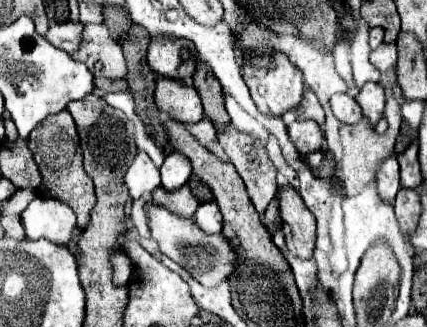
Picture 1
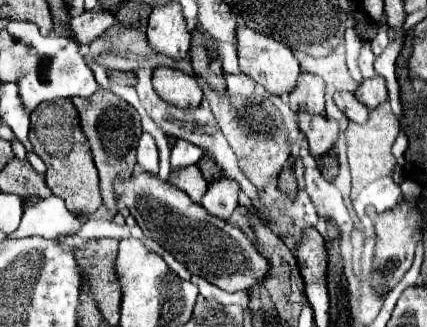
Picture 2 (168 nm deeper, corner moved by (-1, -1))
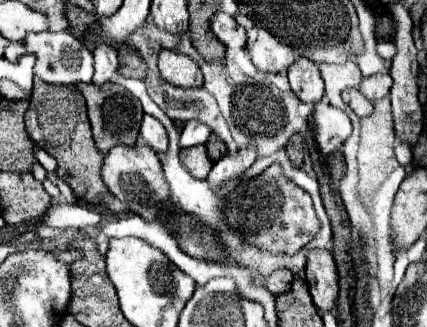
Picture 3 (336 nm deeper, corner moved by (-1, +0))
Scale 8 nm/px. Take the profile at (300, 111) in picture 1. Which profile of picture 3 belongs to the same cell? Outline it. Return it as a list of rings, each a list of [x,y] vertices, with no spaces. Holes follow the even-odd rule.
[[[298,57],[292,63],[292,69],[288,69],[288,79],[294,95],[304,103],[316,103],[324,95],[324,81],[320,77],[320,71],[316,63]]]

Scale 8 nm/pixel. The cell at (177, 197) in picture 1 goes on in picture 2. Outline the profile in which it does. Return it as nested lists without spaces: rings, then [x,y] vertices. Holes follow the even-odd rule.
[[[188,166],[188,168],[182,168],[178,172],[172,172],[170,178],[168,178],[168,184],[186,192],[192,202],[200,202],[206,188],[208,188],[206,180],[202,180],[202,174],[200,174],[198,166]]]

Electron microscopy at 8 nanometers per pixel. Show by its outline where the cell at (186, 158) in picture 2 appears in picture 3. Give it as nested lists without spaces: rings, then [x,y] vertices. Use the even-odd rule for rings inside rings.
[[[188,121],[186,127],[182,129],[180,135],[180,147],[194,147],[194,145],[204,145],[210,137],[208,125],[200,123],[200,121]]]

